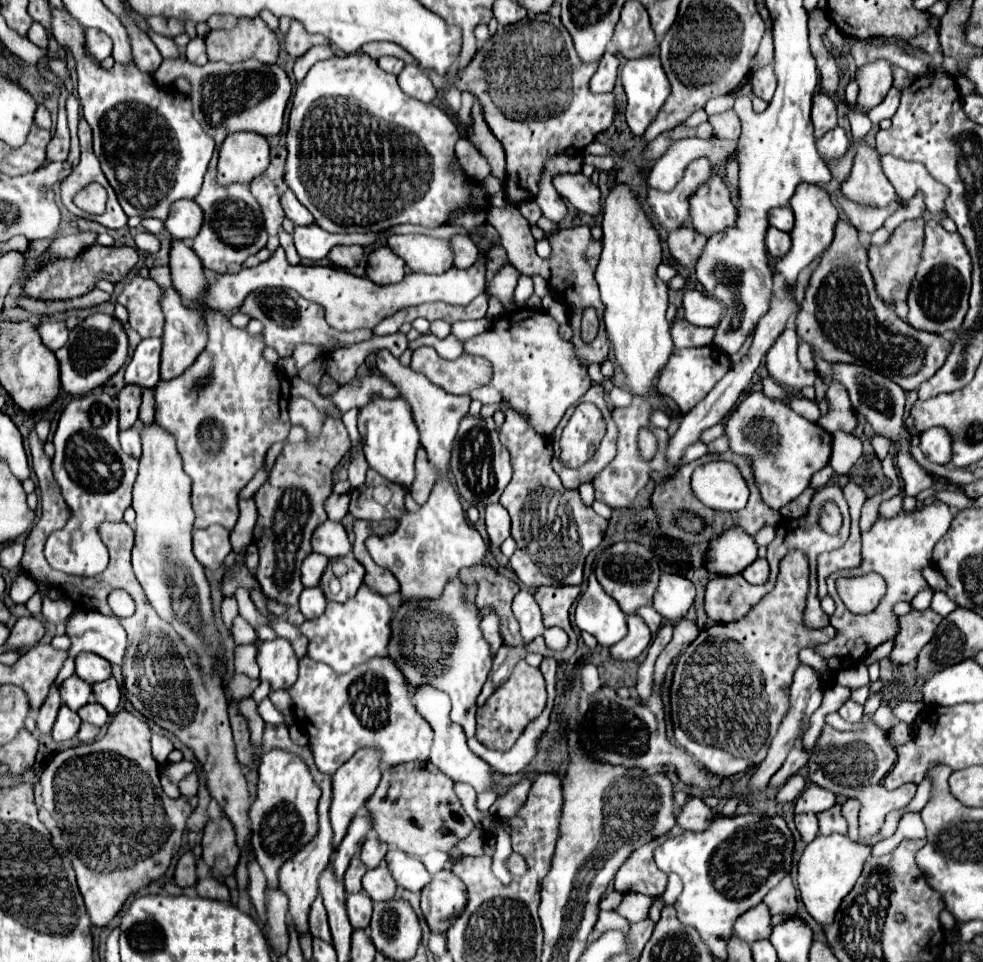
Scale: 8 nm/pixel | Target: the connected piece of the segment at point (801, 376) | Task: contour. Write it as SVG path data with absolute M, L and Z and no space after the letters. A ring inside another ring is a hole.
M784 330L776 344L766 354L766 368L776 382L800 392L804 386L814 384L816 372L806 372L800 366L796 350L798 350L796 330Z

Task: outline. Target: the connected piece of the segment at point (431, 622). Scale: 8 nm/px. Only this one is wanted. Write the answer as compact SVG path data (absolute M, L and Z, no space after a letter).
M458 578L450 580L444 596L436 602L406 602L394 612L392 640L388 646L396 666L412 684L436 684L452 700L452 722L460 724L466 738L476 732L476 696L480 694L488 672L492 668L492 656L486 640L480 632L482 614L474 608L476 588L464 588Z

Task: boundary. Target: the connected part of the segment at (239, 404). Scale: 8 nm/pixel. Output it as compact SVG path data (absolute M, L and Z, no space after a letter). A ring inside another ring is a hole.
M172 240L170 246L170 276L172 286L180 294L186 308L200 312L208 328L208 344L198 360L178 378L160 382L156 386L156 414L154 420L160 422L168 432L176 436L178 452L184 460L184 470L192 478L192 508L196 512L196 528L208 528L220 524L232 530L238 522L238 494L260 470L268 448L280 440L286 440L290 432L288 402L290 402L290 380L274 364L262 358L264 342L262 336L250 336L244 328L234 328L222 312L206 308L202 298L208 290L208 280L204 276L202 260L196 252L182 240Z

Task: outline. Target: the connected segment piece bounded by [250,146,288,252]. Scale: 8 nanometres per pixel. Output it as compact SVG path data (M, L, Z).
M278 146L270 152L270 166L252 180L250 190L254 198L258 200L262 214L264 214L264 226L268 232L268 244L266 248L274 252L278 248L278 230L284 220L284 210L280 206L280 196L288 190L288 184L284 182L284 162L286 162L286 148Z

